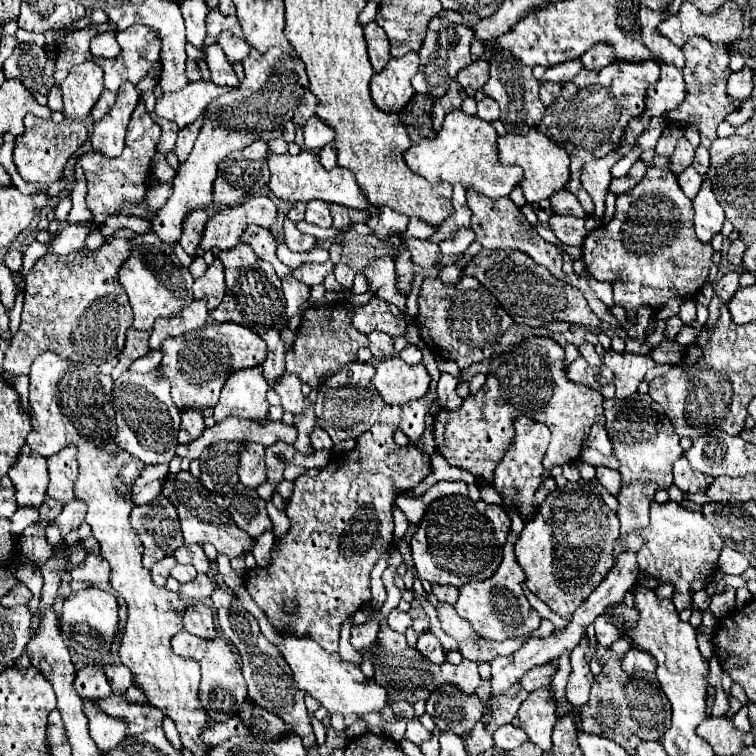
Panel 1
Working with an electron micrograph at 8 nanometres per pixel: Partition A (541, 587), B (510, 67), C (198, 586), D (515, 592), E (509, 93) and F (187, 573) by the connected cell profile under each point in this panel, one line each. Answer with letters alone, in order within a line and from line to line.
A
B E
C
D
F

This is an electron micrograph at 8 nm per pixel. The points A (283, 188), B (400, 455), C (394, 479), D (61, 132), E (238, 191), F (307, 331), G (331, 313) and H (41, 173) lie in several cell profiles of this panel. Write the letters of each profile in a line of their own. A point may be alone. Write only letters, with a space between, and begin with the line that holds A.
A
B C
D H
E
F G

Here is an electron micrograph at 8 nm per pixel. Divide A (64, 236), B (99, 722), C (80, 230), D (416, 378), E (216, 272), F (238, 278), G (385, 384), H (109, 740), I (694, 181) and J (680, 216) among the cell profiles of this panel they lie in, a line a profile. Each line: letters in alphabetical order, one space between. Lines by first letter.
A C
B H
D G
E
F
I
J

